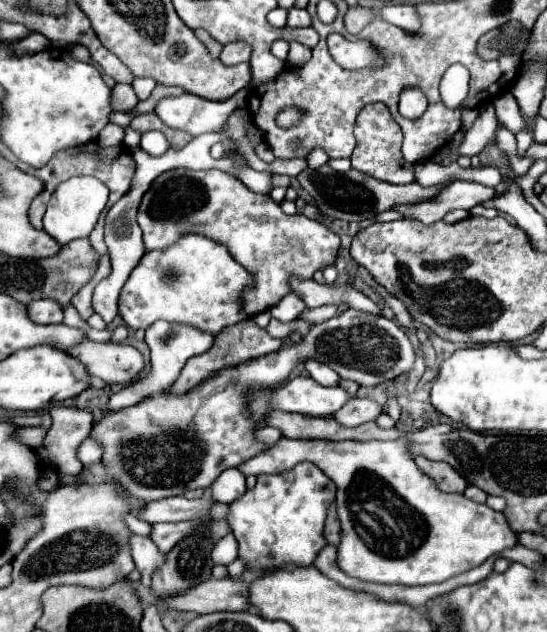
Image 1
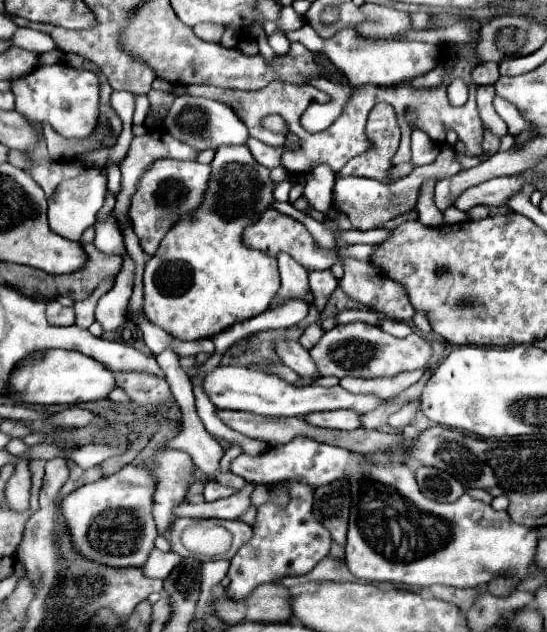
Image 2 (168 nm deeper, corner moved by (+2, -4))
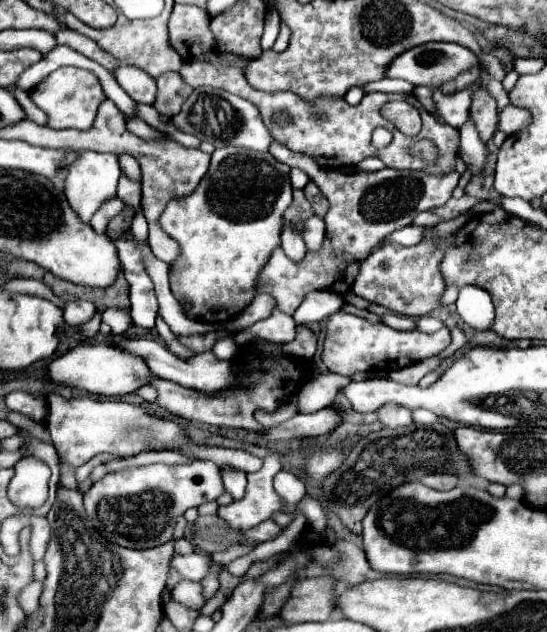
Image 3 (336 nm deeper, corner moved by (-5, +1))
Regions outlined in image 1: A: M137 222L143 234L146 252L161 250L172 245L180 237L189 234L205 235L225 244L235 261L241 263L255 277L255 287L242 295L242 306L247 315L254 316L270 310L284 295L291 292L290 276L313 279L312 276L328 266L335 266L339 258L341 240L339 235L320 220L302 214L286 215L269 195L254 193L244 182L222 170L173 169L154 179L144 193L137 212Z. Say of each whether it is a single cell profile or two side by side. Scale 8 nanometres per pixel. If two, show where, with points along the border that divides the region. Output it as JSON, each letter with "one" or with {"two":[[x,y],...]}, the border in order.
{"A":"one"}

